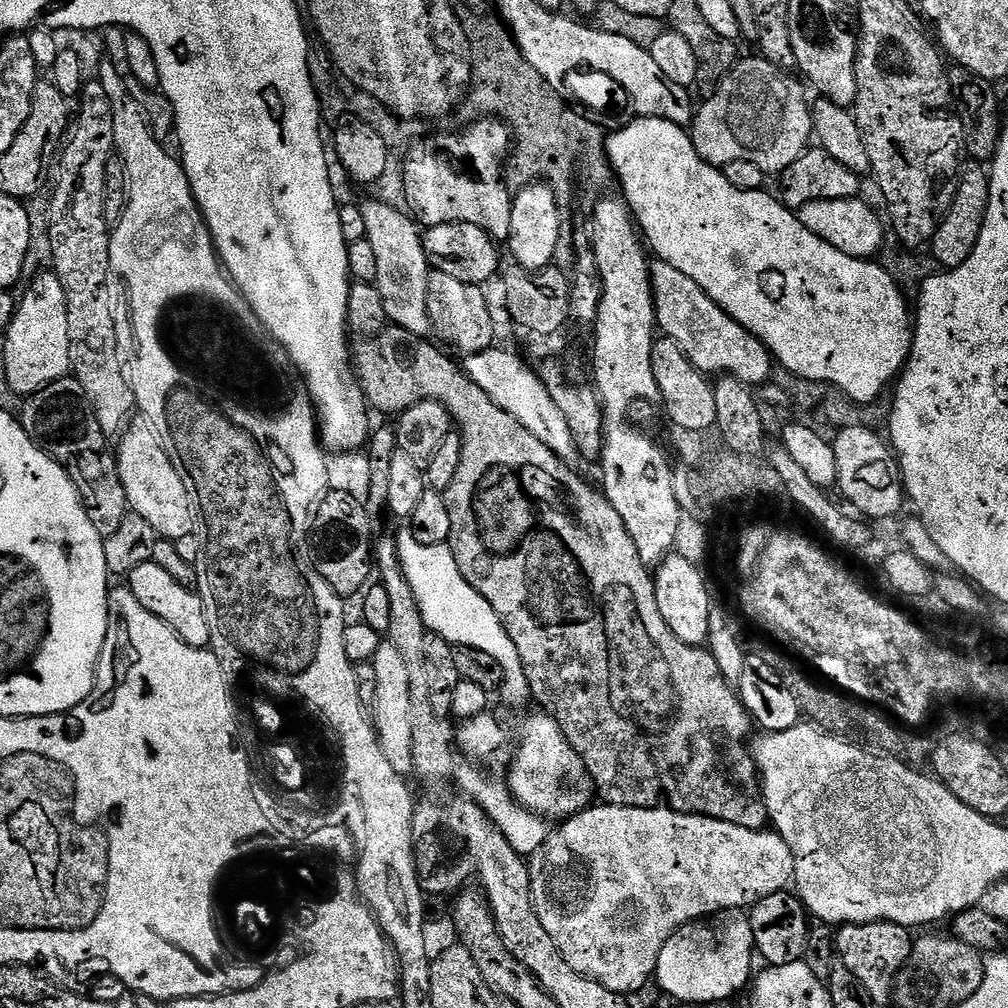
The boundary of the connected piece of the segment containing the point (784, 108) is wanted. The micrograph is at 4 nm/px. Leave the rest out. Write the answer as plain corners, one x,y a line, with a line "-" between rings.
753,54
749,60
741,59
736,67
717,83
720,85
717,86
716,93
701,108
699,105
695,109
690,135
700,157
706,163
717,166
741,160
754,162
754,166
758,166
758,170
766,174
784,172
786,166
790,166
790,162
798,159
809,147
812,136
812,104
804,93
805,85
792,75
791,71
774,66
774,62
765,60
759,54

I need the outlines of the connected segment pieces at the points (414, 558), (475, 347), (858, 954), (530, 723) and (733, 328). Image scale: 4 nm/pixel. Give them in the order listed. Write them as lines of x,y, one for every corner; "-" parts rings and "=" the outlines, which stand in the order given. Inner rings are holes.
410,534
400,544
400,564
404,567
406,578
410,582
410,590
414,590
414,598
418,598
425,629
429,633
442,637
453,646
473,648
490,654
498,666
502,666
502,693
508,704
528,702
530,693
526,682
526,670
522,670
522,658
518,658
518,650
514,642
510,642
510,634
502,626
498,614
494,614
494,606
486,602
462,578
462,570
458,570
458,562
454,562
454,554
448,544
438,546
422,546
=
433,271
428,278
428,317
432,319
431,331
437,332
449,349
457,348
464,352
465,357
485,352
493,347
495,341
492,339
496,336
496,324
492,321
492,312
488,309
484,291
481,285
458,282
458,278
450,278
450,274
=
870,922
869,924
845,924
837,927
834,932
835,939
835,955
838,957
839,963
846,966
846,970
850,970
850,974
854,974
854,978
858,978
858,982
862,982
862,986
866,986
866,994
870,994
873,1005
893,1003
892,991
896,985
896,975
902,970
902,966
910,958
914,936
909,929
902,927
901,924
894,922
=
536,710
533,716
525,718
520,728
520,745
512,756
506,783
519,804
549,822
563,822
594,804
592,779
582,758
574,746
566,742
558,722
543,710
=
653,259
649,263
648,273
659,331
682,346
686,358
694,362
699,372
733,376
749,386
761,386
769,382
774,372
774,361
768,353
768,347
738,322
734,322
734,318
727,316
704,293
702,286
698,286
698,282
686,278
682,270
674,270
674,266
665,260

